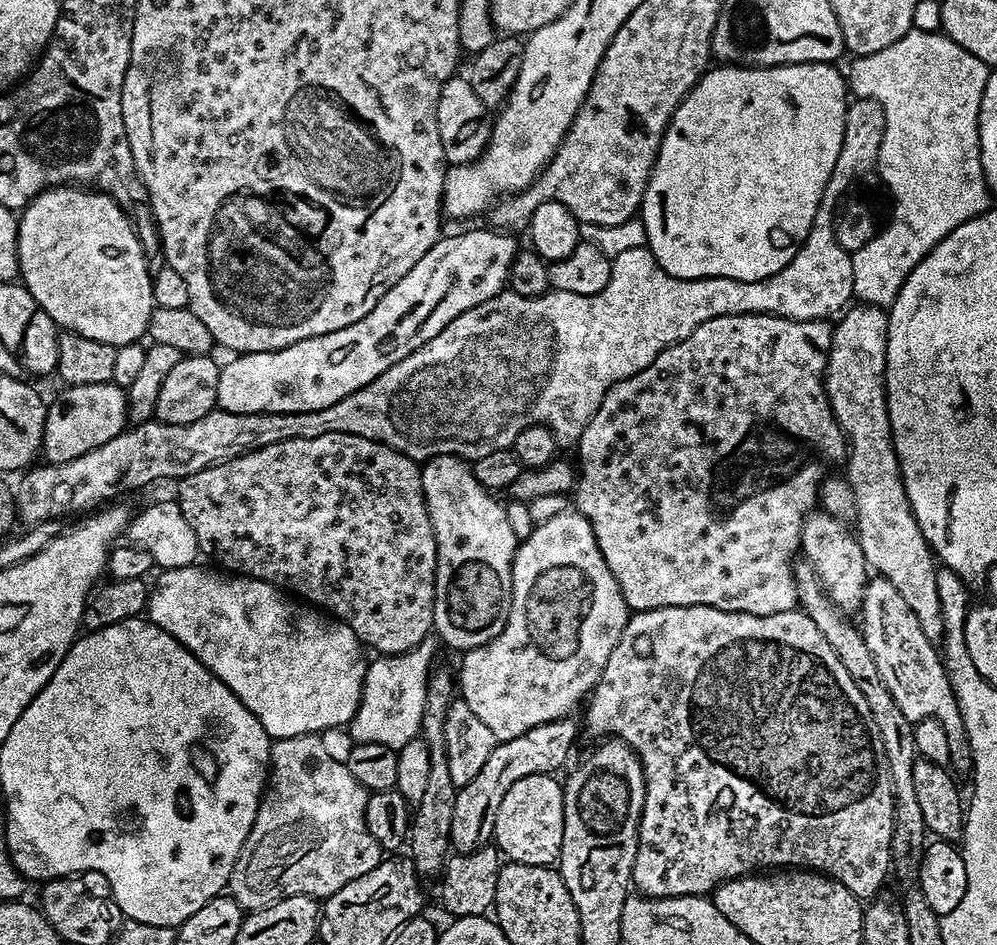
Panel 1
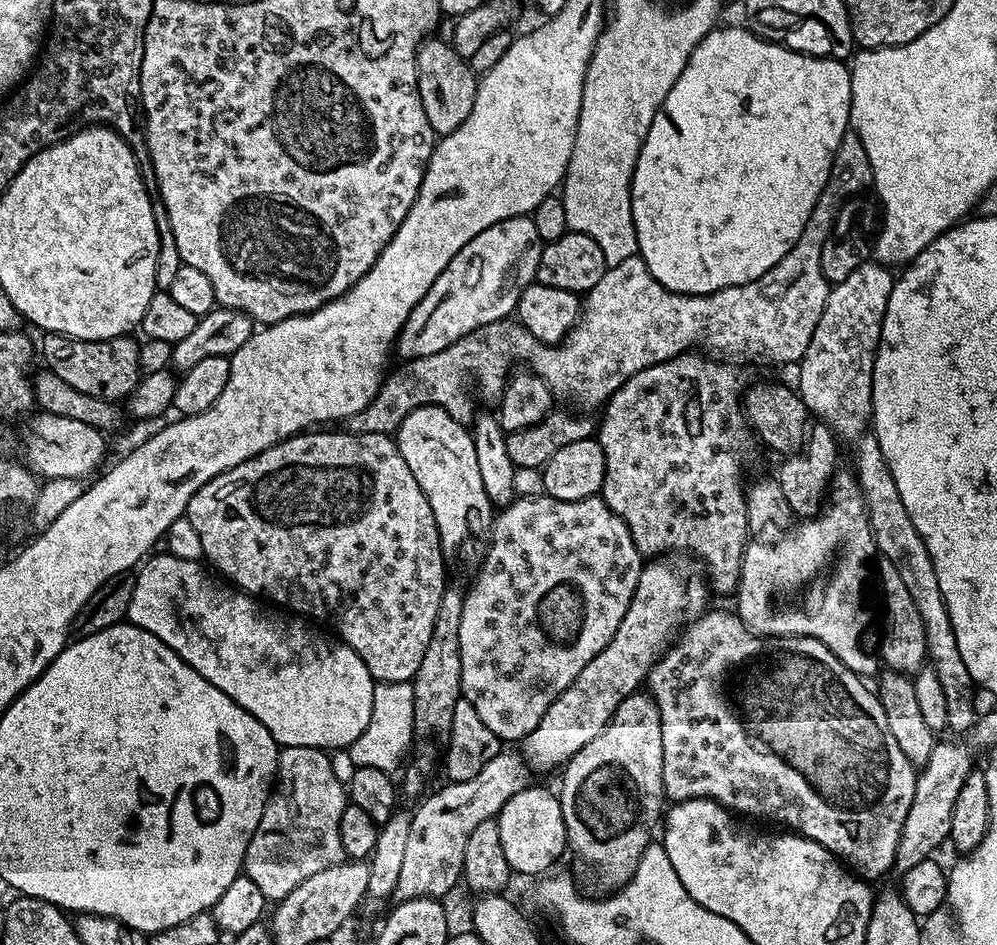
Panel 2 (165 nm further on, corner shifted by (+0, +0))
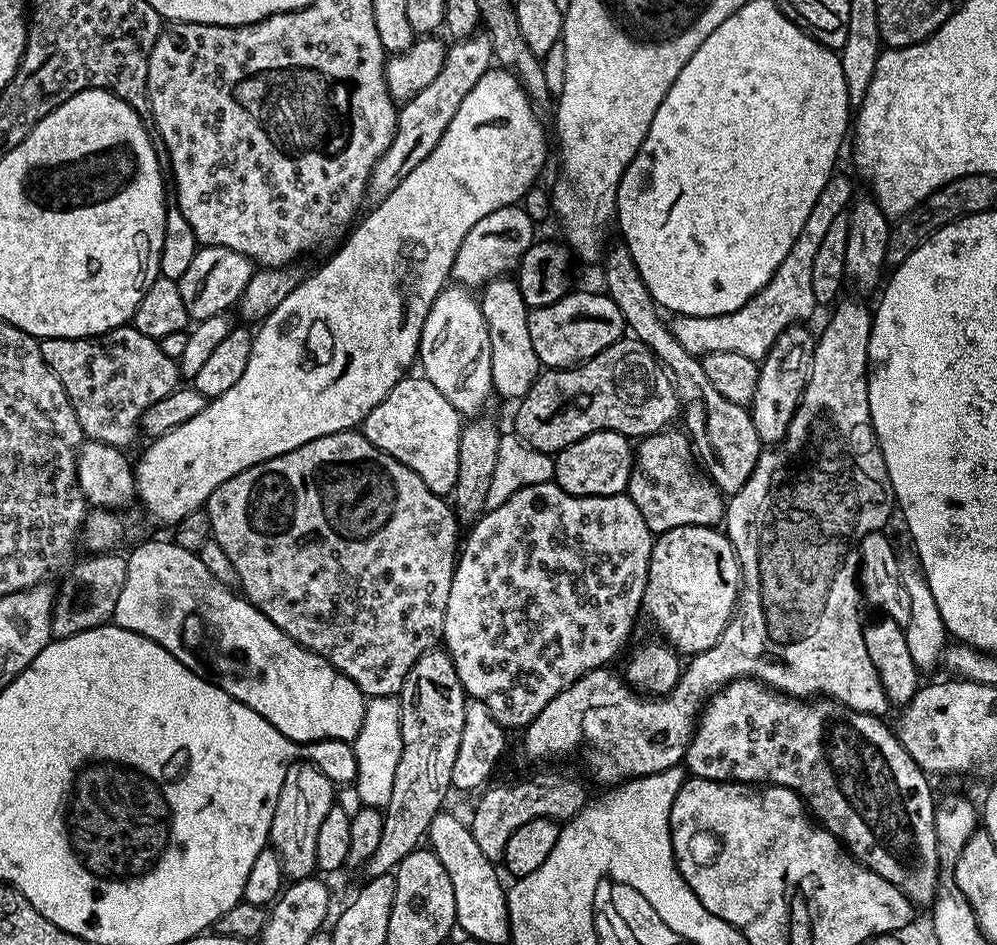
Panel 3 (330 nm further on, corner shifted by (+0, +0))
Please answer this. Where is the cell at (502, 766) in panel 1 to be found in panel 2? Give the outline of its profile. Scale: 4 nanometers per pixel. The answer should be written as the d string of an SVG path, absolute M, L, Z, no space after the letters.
M656 558L641 567L634 598L630 598L626 618L618 622L618 630L614 630L614 638L610 638L608 645L597 656L590 658L590 662L586 662L582 674L578 674L578 678L574 678L574 682L570 682L570 686L566 686L566 690L558 694L550 710L542 714L542 722L538 722L536 729L524 737L522 755L533 773L548 772L551 768L556 767L559 769L568 763L570 757L578 754L578 750L582 750L586 742L598 738L598 734L602 734L602 730L610 722L614 710L618 710L621 702L647 681L648 672L668 651L673 641L687 629L688 625L697 620L699 616L704 615L709 607L708 596L710 597L710 588L705 577L701 573L699 576L690 565L675 564L672 560L675 559Z

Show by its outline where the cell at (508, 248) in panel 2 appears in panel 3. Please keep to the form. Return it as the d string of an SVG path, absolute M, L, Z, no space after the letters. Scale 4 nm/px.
M511 204L502 210L494 210L494 214L486 214L486 218L479 220L470 234L462 238L462 246L458 246L458 254L454 258L451 279L464 286L483 286L511 273L534 242L532 228L534 221L523 206Z

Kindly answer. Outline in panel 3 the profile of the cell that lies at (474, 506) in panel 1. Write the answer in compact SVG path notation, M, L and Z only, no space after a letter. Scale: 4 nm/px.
M409 374L396 383L394 390L390 390L390 394L386 394L370 414L366 414L362 431L370 443L378 446L378 450L414 470L414 474L418 474L434 494L447 497L458 482L461 427L460 413L446 402L446 398L442 398L442 394L438 394L438 390L434 390L432 383L423 375Z

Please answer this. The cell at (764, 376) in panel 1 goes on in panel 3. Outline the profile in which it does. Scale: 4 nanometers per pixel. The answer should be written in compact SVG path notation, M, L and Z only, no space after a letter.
M672 431L655 432L635 445L626 495L634 502L634 506L638 506L646 526L654 534L674 530L678 526L711 528L719 525L726 515L725 497L707 475L698 471L687 431Z

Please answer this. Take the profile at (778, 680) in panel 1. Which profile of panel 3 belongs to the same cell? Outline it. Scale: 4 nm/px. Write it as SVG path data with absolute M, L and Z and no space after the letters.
M751 678L732 680L725 684L720 691L708 697L702 711L696 721L696 730L692 733L692 741L682 761L683 767L692 776L703 780L726 780L733 784L777 784L783 788L794 790L810 809L811 815L823 827L827 828L860 863L864 864L874 874L886 878L899 892L911 900L913 905L931 905L936 898L936 887L940 881L940 863L938 862L938 842L936 841L936 806L937 797L932 797L932 788L928 785L929 777L916 765L914 758L906 754L901 746L899 738L891 727L884 725L885 721L878 716L871 716L865 712L856 712L852 708L845 708L843 704L837 704L835 700L816 698L809 702L804 698L786 696Z

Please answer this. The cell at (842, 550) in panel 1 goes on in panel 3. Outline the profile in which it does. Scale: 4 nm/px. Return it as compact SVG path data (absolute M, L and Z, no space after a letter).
M803 323L792 324L774 342L764 359L759 361L760 373L758 386L754 390L754 398L750 405L754 430L758 430L761 441L771 446L779 444L786 434L790 422L800 405L804 388L808 385L808 375L812 369L812 359L816 349L817 337Z

